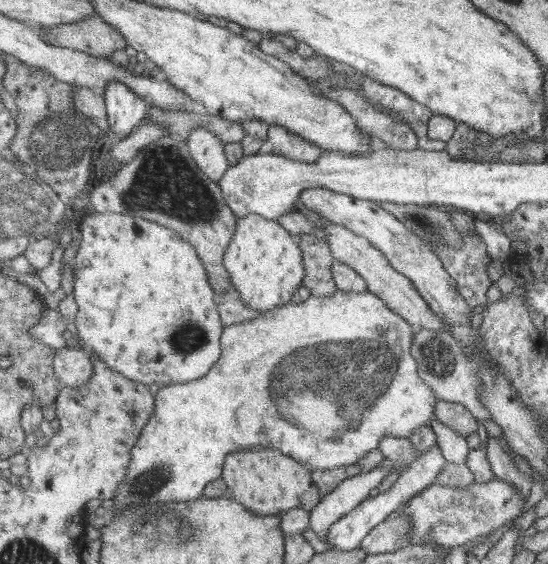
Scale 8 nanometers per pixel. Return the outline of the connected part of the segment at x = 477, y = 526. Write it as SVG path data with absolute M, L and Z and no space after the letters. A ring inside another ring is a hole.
M495 476L488 483L474 481L464 488L434 483L404 502L396 512L408 515L414 527L409 545L424 546L434 541L441 546L457 547L478 535L492 533L503 525L510 525L513 519L522 515L524 502L522 493L512 483L500 481Z

